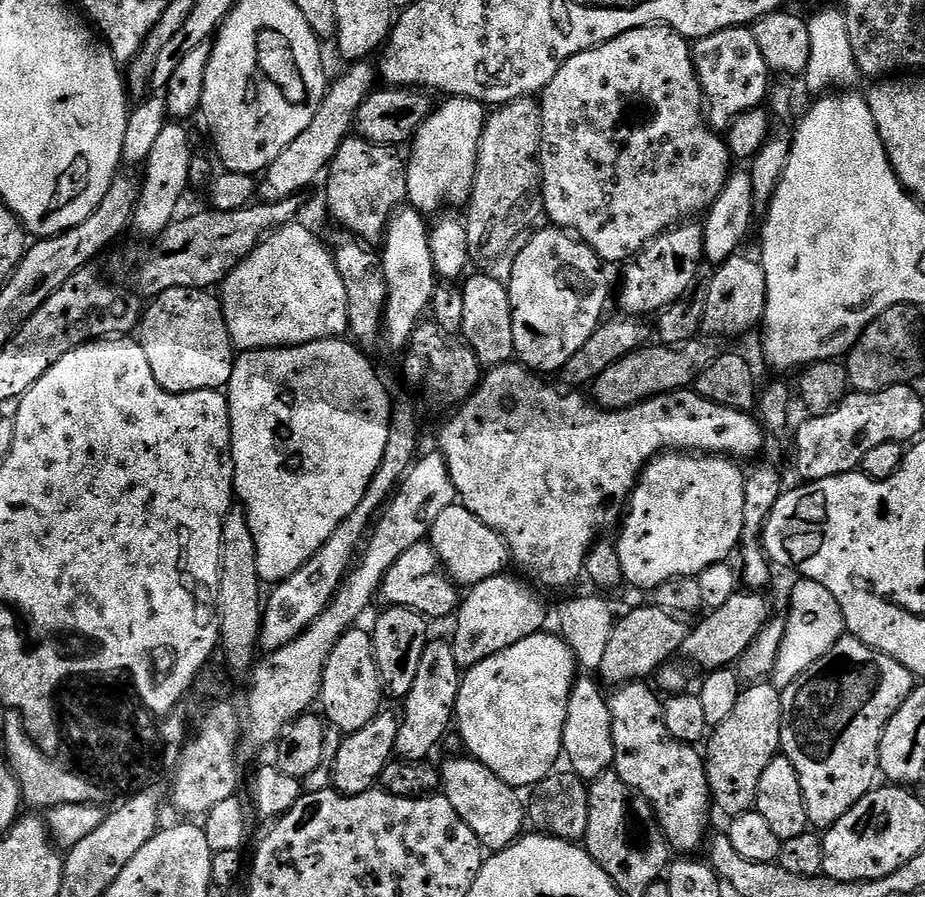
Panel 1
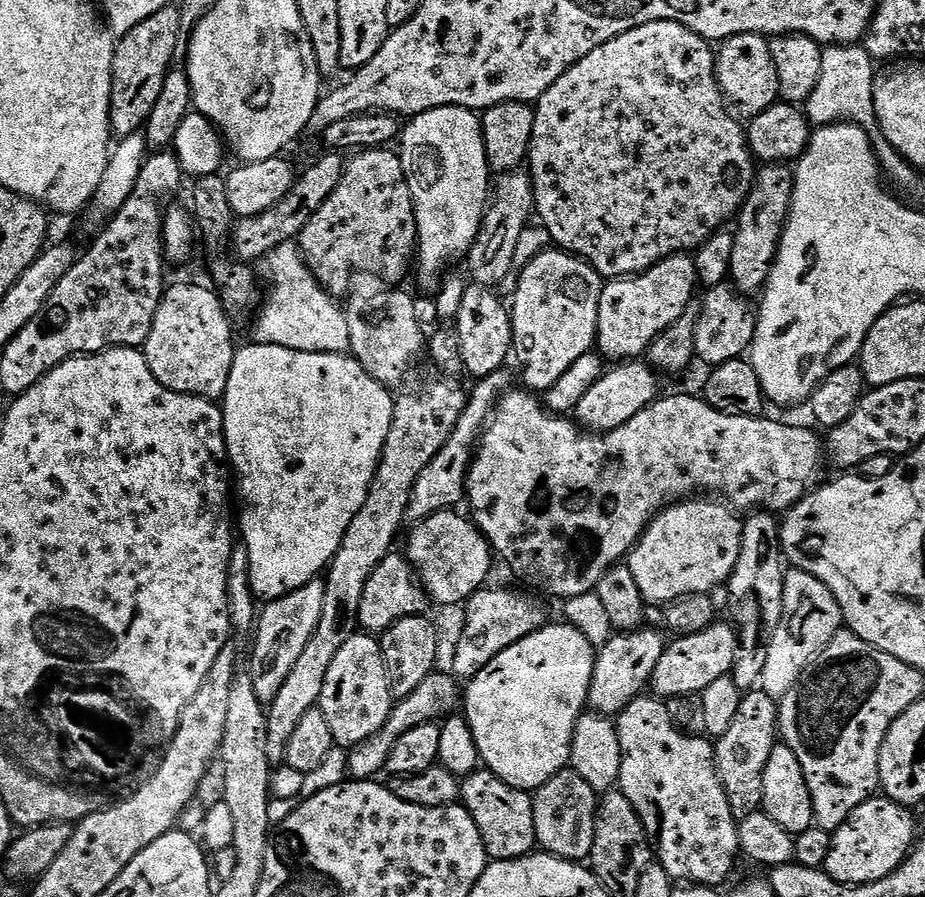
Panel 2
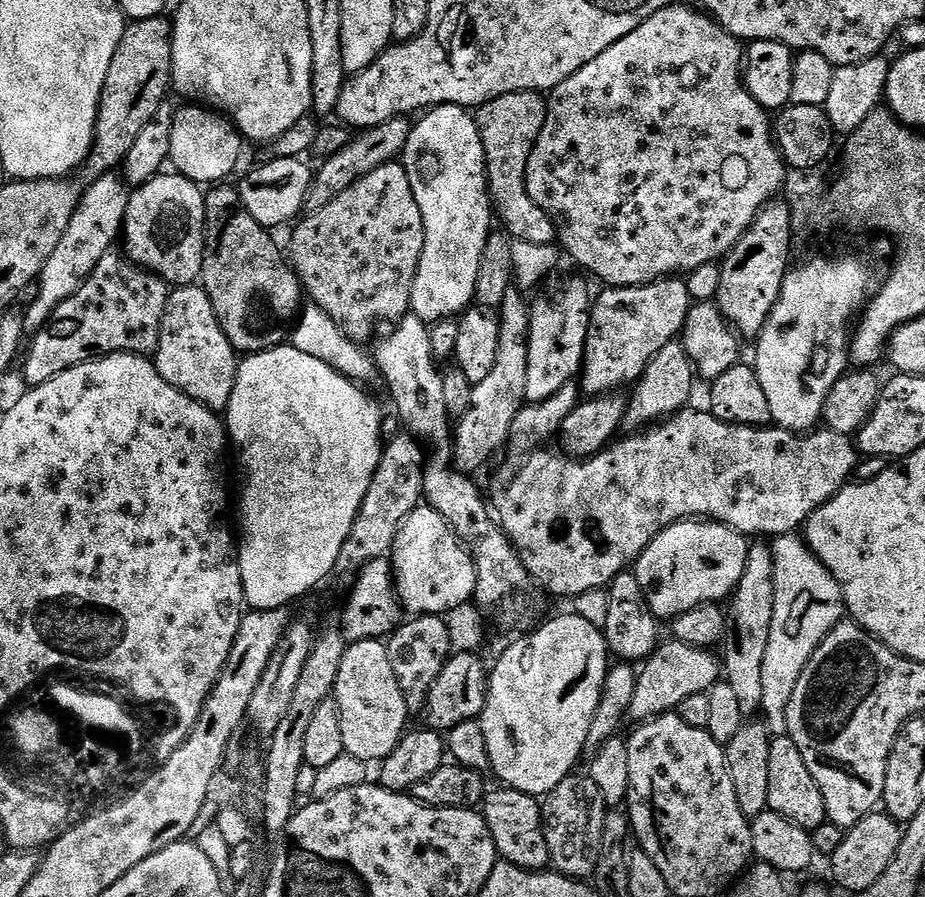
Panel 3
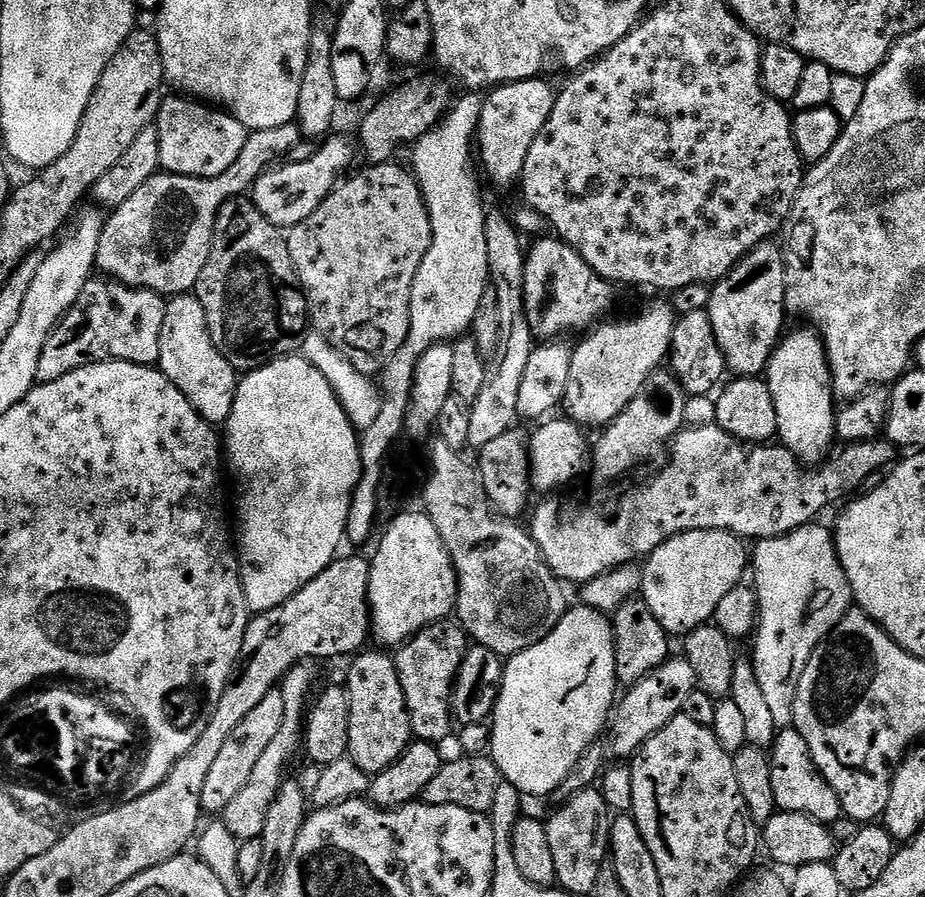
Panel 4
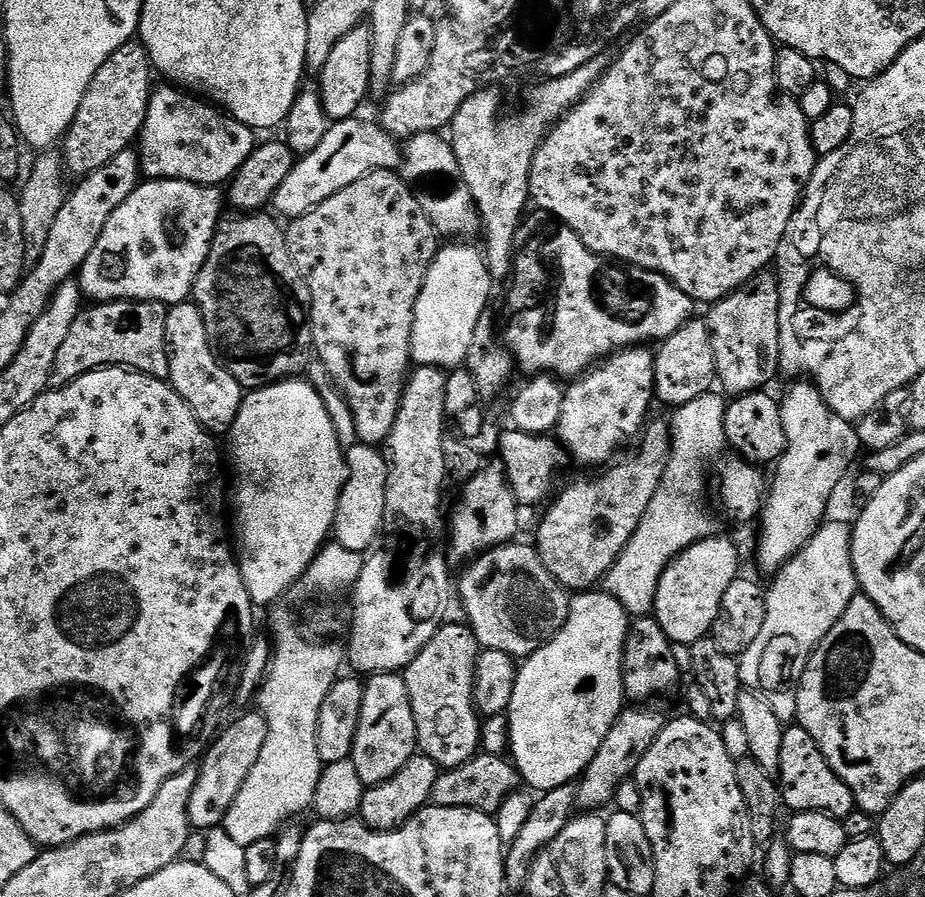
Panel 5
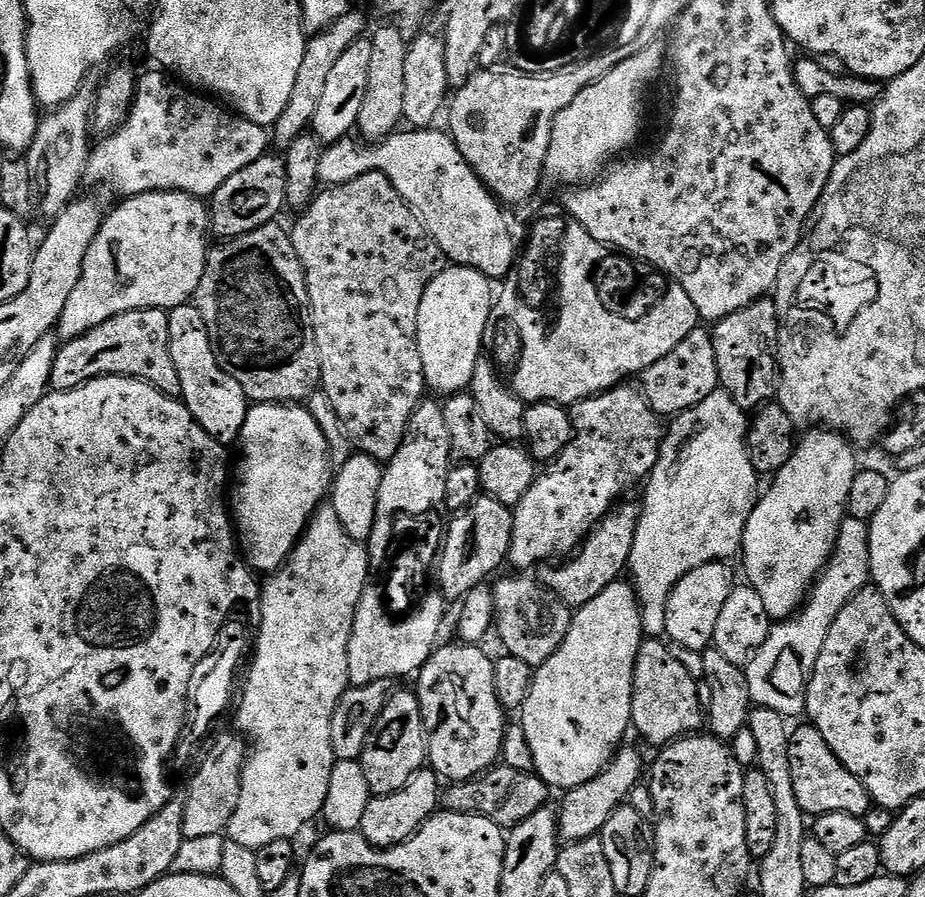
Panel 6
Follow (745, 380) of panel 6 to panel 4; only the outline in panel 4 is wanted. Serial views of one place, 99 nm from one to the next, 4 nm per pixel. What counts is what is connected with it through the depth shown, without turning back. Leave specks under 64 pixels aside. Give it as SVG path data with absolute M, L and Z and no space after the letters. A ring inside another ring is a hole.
M765 242L754 246L721 280L711 285L712 297L706 309L710 318L710 326L714 326L714 338L724 355L727 371L736 378L759 377L767 369L777 344L780 343L786 332L786 327L784 328L784 316L786 317L784 254L779 243L772 243L776 242Z

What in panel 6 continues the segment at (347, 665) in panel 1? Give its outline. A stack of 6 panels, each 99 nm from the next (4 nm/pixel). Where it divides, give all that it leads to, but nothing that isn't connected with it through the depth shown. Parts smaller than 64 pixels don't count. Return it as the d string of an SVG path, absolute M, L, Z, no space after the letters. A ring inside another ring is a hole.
M415 691L391 693L388 705L382 710L382 714L376 719L376 725L372 733L366 738L364 749L360 755L359 762L362 770L365 771L366 782L369 783L369 790L372 796L385 796L394 794L394 790L402 790L410 778L419 768L425 767L428 758L428 735L424 733L424 719L420 713L420 702L416 699Z

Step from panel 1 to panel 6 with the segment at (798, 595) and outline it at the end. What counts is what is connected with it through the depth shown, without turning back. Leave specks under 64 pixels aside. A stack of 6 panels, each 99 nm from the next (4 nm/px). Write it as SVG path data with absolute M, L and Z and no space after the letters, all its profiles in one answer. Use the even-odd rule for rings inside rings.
M845 517L832 556L813 583L808 599L795 615L771 627L766 642L748 661L744 671L750 699L757 707L774 710L788 720L805 713L808 679L817 665L830 626L842 606L871 581L868 525L865 520Z

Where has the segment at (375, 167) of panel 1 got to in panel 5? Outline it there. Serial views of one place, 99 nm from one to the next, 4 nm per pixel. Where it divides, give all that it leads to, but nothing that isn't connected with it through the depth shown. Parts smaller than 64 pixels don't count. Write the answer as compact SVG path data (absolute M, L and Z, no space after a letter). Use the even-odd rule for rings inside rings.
M386 168L358 178L358 182L346 186L346 190L338 190L338 194L330 194L330 198L326 198L326 202L314 206L314 210L310 210L306 214L295 217L289 224L292 225L287 225L286 235L290 258L294 262L294 266L298 266L298 274L302 274L302 278L310 290L308 321L312 324L312 347L315 355L318 357L319 363L326 366L330 378L336 383L336 387L346 398L346 402L354 414L357 441L368 445L383 445L387 436L396 426L396 419L400 413L400 403L404 400L404 390L408 386L410 369L414 364L412 359L414 306L418 302L418 294L422 294L426 274L430 270L434 258L441 250L441 237L437 233L434 222L430 222L426 210L422 210L420 200L416 197L412 185L400 175L399 171Z

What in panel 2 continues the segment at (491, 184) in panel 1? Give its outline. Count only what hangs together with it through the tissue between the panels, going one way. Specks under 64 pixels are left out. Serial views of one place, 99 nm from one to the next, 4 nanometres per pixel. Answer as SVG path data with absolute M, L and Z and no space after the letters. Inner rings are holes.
M527 171L505 172L495 181L490 192L490 199L484 209L484 220L476 234L476 240L468 251L466 265L471 279L485 286L503 285L507 276L513 275L515 246L524 228L527 228L534 216L536 199L532 193L532 177Z

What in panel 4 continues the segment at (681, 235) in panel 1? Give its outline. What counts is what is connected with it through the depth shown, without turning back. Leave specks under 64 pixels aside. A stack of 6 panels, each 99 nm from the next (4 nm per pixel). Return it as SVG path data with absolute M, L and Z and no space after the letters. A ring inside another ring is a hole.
M664 302L664 304L650 305L645 312L640 312L637 316L630 317L629 320L616 320L613 324L597 323L583 337L585 340L580 345L575 345L572 353L570 378L566 378L566 394L562 405L563 411L568 411L565 412L567 419L575 424L587 426L589 429L600 430L611 424L614 418L618 418L618 414L622 414L622 410L626 410L626 406L634 402L646 378L650 378L650 374L669 359L677 319L676 309L671 303Z

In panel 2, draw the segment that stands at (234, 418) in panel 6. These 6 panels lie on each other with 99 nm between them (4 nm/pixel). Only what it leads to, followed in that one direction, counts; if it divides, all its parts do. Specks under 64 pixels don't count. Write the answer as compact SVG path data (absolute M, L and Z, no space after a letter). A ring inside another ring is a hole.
M200 284L165 287L158 314L154 314L154 326L142 349L154 378L175 392L219 401L236 357L237 345L232 344L231 323L233 321L211 287L203 288Z

